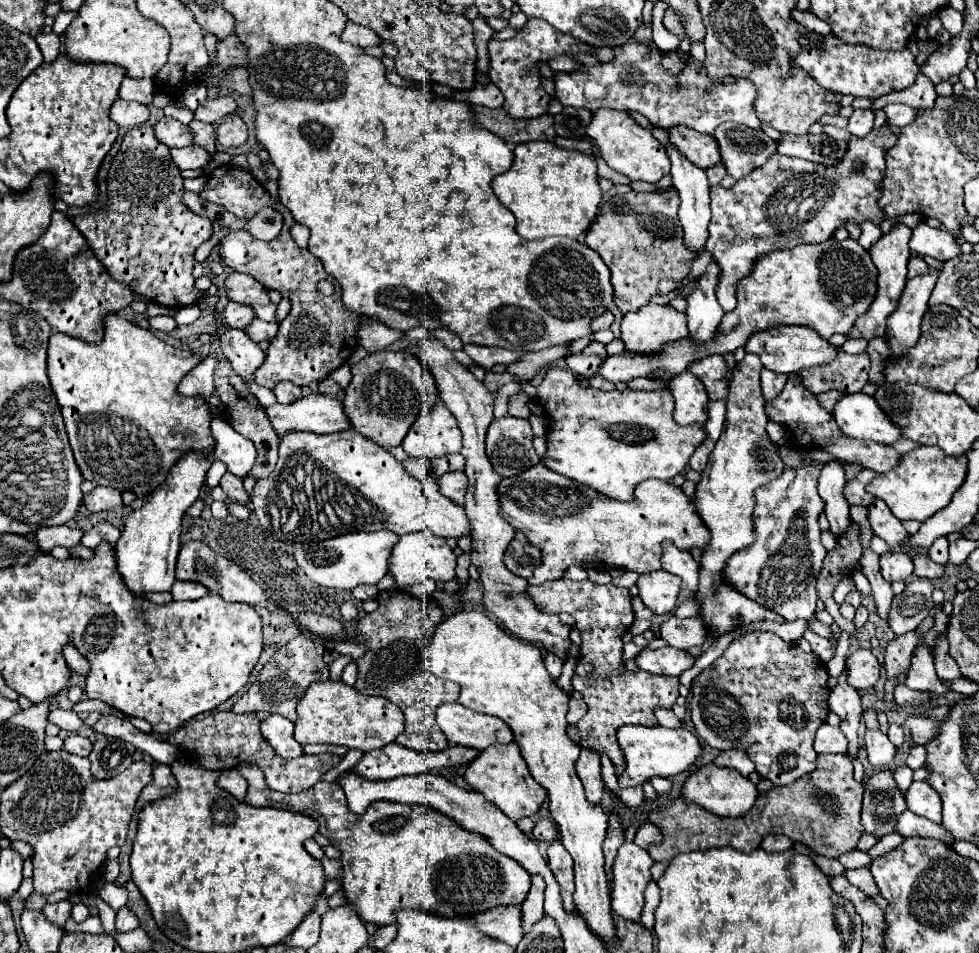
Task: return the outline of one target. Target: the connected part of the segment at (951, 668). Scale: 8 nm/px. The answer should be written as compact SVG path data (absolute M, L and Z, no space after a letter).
M940 638L936 646L938 648L934 650L934 665L939 678L946 680L946 682L952 682L952 680L962 678L956 662L948 654L948 640L946 638Z

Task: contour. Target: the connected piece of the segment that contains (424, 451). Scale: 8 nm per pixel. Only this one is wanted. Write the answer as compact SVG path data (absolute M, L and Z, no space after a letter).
M440 402L436 410L422 414L404 438L402 448L412 458L442 458L462 448L462 434L450 410Z

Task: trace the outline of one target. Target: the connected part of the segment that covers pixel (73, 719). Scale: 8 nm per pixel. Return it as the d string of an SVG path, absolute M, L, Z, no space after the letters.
M50 710L50 714L48 714L48 722L54 722L54 724L58 724L62 730L68 730L68 732L76 732L78 728L82 728L82 718L76 714L76 712L72 712L72 710Z

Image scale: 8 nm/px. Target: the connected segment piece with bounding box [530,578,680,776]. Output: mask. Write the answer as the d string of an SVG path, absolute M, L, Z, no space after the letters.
M560 578L556 582L544 582L540 586L530 586L530 596L534 604L548 614L572 614L576 618L576 628L580 630L580 658L574 668L572 686L584 696L588 704L588 712L578 724L568 728L568 736L580 748L590 748L596 752L604 752L610 756L616 768L616 776L624 774L624 752L618 744L616 732L622 726L656 726L658 720L654 716L656 708L672 708L678 698L678 678L676 676L658 676L648 674L646 670L630 672L622 660L622 636L634 622L632 600L626 588L618 588L614 584L598 586L590 580L574 582Z

